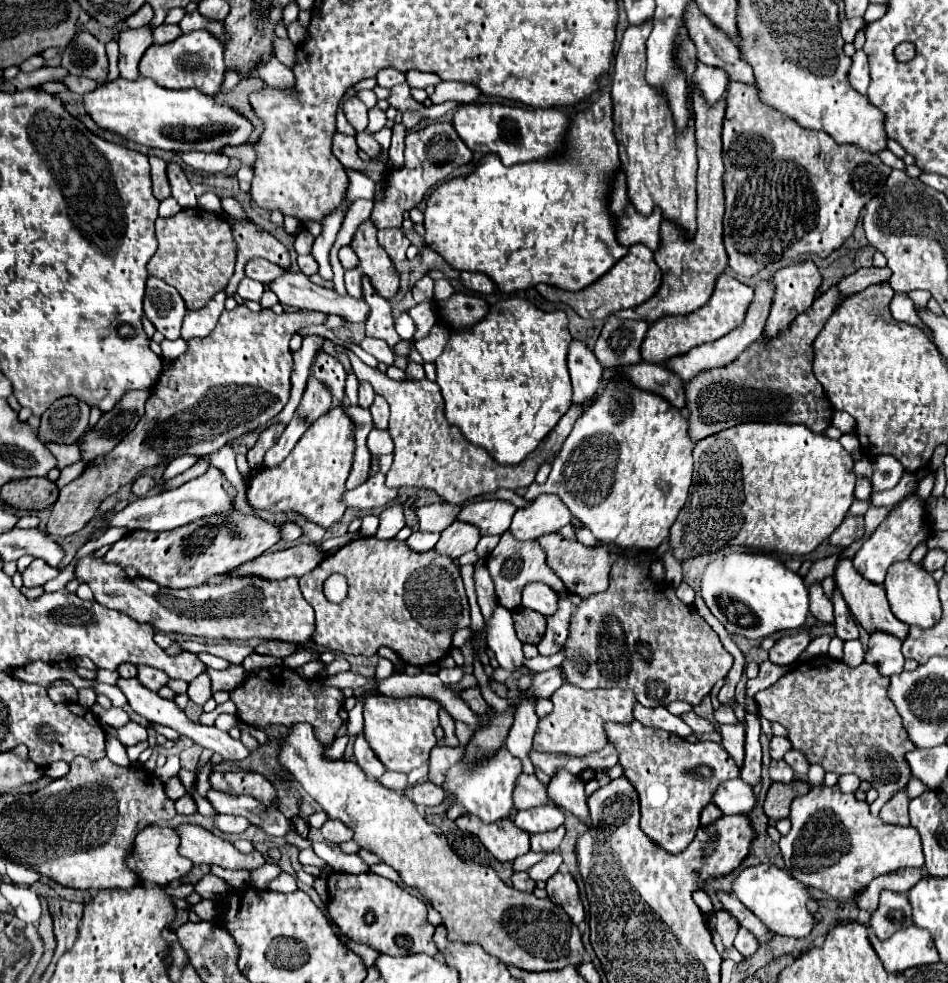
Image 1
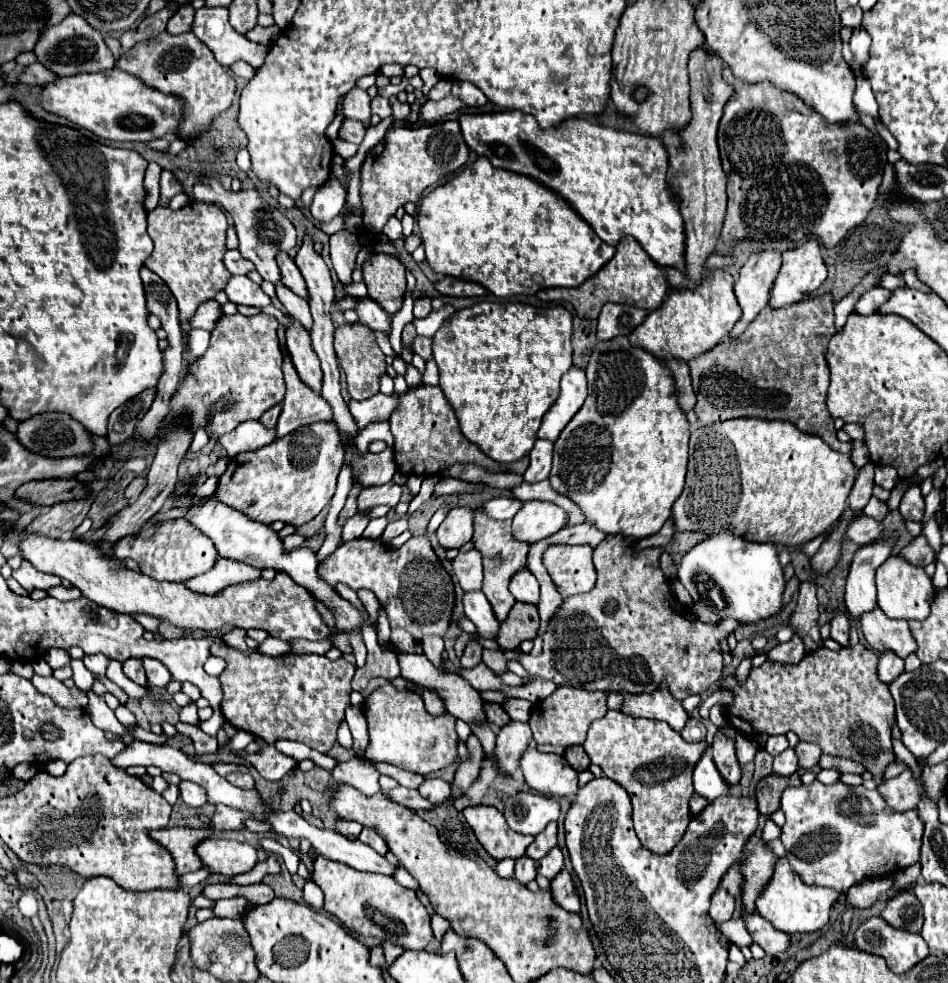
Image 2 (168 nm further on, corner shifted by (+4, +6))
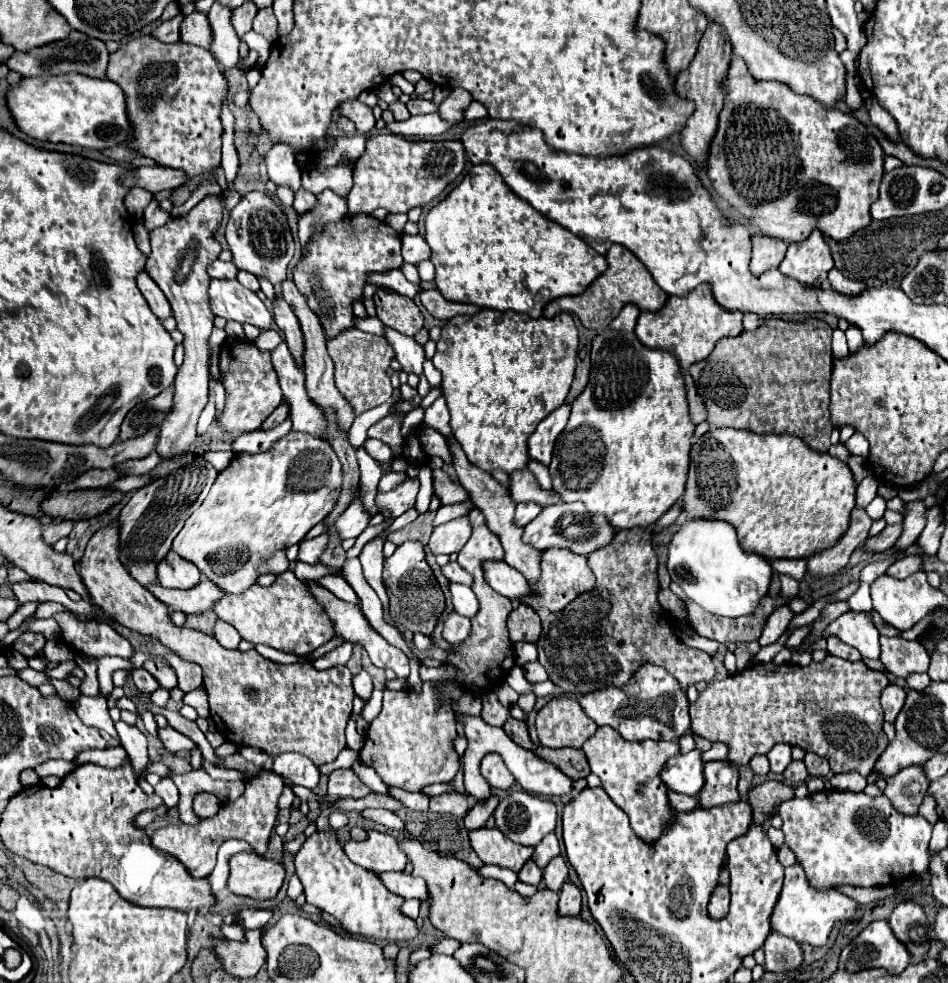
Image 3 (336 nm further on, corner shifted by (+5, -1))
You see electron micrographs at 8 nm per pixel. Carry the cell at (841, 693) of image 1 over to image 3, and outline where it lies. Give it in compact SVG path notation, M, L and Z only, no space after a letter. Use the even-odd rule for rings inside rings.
M830 654L826 656L826 660L810 662L804 668L796 664L776 666L772 662L760 662L704 688L698 700L690 704L692 730L708 738L710 742L728 744L728 760L736 766L748 764L754 754L768 754L770 748L778 742L786 742L790 746L796 744L806 752L824 756L830 762L832 772L856 770L858 774L868 776L876 766L876 760L888 746L886 734L882 730L884 714L880 708L880 692L886 684L886 674L868 668L862 660L850 662Z

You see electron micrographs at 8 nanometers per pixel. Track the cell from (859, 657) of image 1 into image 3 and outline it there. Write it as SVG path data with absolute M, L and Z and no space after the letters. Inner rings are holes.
M846 612L838 616L834 622L828 624L826 636L838 636L842 642L860 650L864 658L878 658L880 644L878 644L878 628L874 626L872 612Z

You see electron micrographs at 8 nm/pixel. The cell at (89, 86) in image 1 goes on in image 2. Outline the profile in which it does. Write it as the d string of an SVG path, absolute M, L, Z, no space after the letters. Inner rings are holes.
M33 63L25 67L25 71L19 75L21 83L31 83L31 85L45 85L49 81L55 81L55 75L47 71L41 63Z

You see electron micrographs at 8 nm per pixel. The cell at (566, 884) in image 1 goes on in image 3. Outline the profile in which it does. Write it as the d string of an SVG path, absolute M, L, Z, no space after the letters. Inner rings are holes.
M566 882L560 890L560 902L558 902L558 914L560 916L578 916L580 914L580 890L572 884Z

